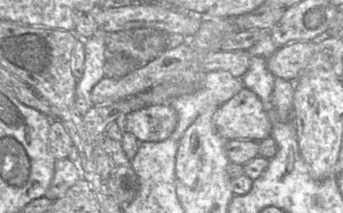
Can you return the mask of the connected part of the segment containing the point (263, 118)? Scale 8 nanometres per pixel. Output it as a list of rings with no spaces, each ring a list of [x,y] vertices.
[[[246,87],[217,109],[213,123],[219,135],[227,141],[245,139],[260,142],[271,136],[272,124],[261,100]]]

